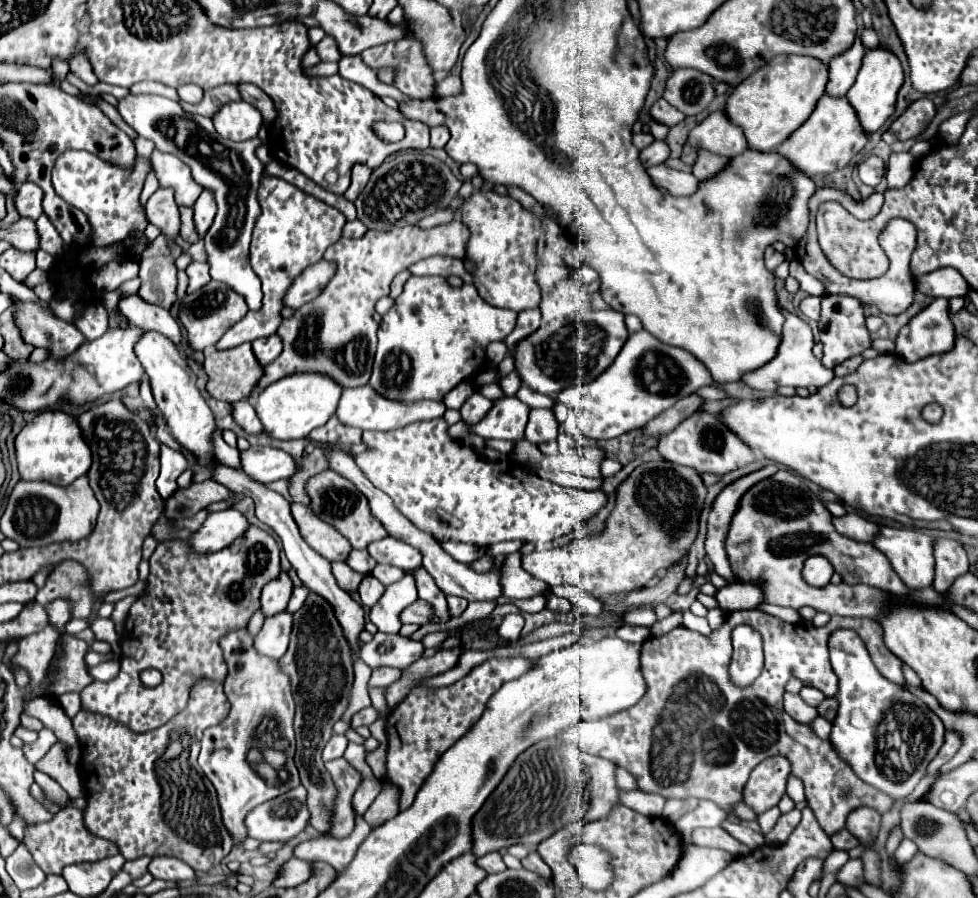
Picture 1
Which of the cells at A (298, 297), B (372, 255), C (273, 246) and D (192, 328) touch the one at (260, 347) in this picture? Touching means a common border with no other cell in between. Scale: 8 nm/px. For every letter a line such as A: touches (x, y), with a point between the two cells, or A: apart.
A: apart
B: touches (281, 350)
C: touches (263, 336)
D: apart

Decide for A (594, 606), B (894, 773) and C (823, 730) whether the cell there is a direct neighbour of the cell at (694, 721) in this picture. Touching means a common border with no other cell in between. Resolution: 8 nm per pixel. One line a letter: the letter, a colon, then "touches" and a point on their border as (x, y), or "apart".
A: apart
B: touches (868, 654)
C: touches (817, 734)

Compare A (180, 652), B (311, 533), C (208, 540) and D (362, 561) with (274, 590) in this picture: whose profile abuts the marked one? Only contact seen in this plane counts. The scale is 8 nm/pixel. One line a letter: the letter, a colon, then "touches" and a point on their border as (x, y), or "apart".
A: touches (264, 585)
B: apart
C: apart
D: apart

